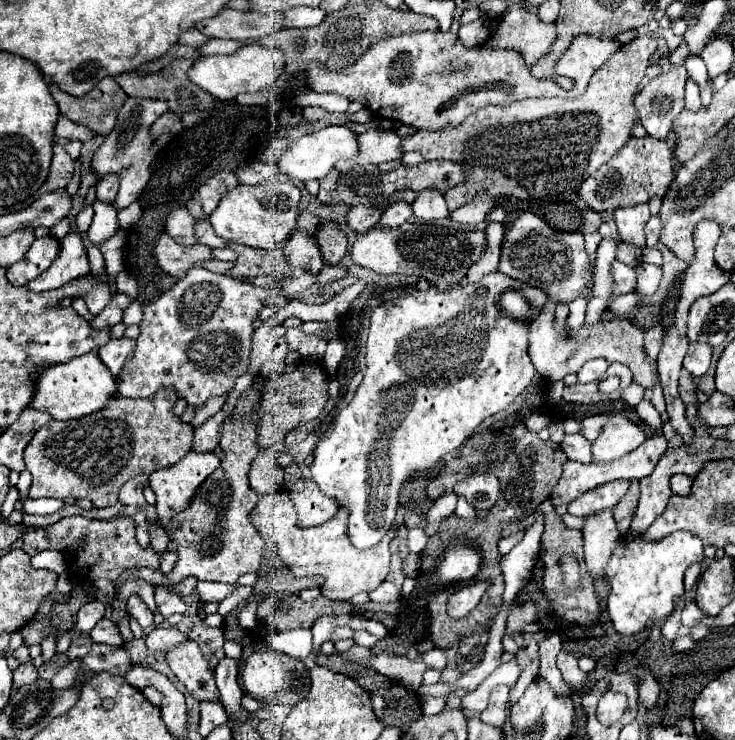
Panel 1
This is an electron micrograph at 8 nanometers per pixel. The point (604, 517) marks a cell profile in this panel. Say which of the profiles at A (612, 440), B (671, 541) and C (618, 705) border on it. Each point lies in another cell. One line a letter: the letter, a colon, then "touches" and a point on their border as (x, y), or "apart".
A: apart
B: touches (611, 556)
C: apart

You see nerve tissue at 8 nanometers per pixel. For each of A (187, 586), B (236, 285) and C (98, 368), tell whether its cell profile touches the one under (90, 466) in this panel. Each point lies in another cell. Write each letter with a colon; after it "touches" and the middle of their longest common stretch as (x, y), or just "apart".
A: apart
B: touches (153, 395)
C: touches (88, 414)

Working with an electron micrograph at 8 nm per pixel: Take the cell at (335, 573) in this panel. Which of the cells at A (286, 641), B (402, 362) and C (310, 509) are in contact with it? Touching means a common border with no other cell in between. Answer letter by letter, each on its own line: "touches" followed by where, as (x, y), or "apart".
A: apart
B: touches (348, 538)
C: touches (313, 526)

